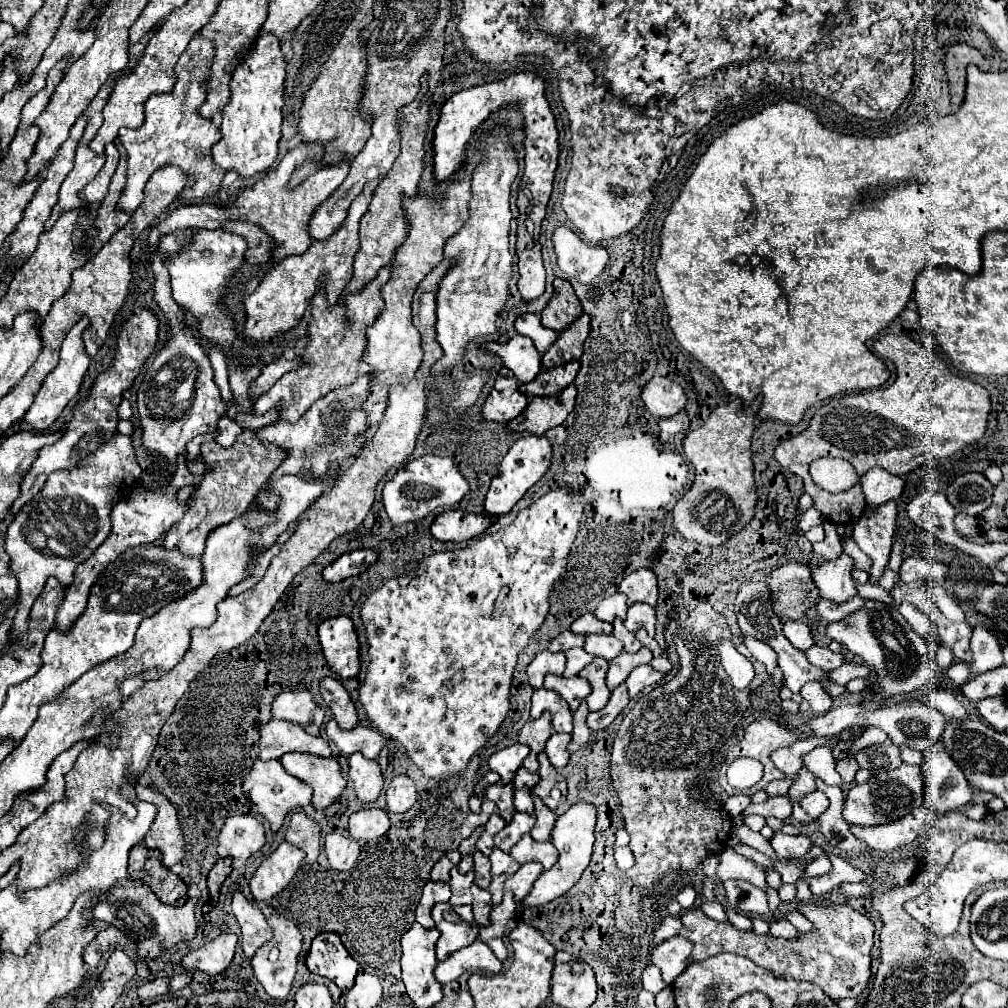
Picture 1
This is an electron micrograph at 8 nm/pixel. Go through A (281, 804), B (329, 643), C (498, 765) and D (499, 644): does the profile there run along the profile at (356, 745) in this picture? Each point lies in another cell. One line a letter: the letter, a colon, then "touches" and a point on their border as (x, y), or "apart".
A: apart
B: apart
C: apart
D: touches (380, 732)

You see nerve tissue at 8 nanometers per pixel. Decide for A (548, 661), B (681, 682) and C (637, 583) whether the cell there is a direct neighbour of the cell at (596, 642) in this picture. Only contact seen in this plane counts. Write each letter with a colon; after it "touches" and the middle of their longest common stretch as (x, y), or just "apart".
A: apart
B: apart
C: apart

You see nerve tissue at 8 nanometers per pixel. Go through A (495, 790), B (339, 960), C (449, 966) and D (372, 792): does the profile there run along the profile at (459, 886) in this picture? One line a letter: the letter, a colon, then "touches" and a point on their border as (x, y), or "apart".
A: apart
B: apart
C: apart
D: apart

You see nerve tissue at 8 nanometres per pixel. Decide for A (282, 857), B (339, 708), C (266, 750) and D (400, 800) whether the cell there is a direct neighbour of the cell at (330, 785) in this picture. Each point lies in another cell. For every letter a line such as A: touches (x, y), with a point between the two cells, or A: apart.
A: apart
B: apart
C: touches (307, 753)
D: apart

